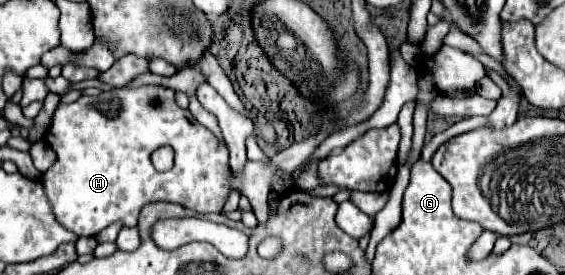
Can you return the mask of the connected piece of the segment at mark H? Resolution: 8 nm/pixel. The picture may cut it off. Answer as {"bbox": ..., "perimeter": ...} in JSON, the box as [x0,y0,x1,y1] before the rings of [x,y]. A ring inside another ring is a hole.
{"bbox":[43,84,231,236],"perimeter":[[[147,84],[147,86],[139,86],[139,88],[119,88],[119,90],[109,90],[109,92],[101,92],[99,98],[95,100],[95,96],[81,96],[77,98],[75,102],[71,104],[61,104],[57,106],[55,114],[53,114],[53,122],[47,130],[47,136],[45,136],[47,144],[55,150],[57,154],[57,162],[43,174],[43,186],[45,186],[45,194],[53,206],[53,212],[57,216],[57,220],[69,228],[71,232],[75,232],[77,236],[95,236],[95,232],[101,232],[103,228],[107,228],[109,224],[115,224],[115,222],[121,222],[125,228],[133,228],[137,226],[137,216],[141,212],[141,208],[149,202],[171,202],[171,204],[179,204],[179,206],[185,206],[185,208],[191,208],[191,210],[197,210],[197,212],[221,212],[223,208],[223,202],[225,202],[225,196],[231,192],[229,190],[229,176],[231,176],[231,170],[229,170],[229,154],[227,154],[227,148],[225,144],[221,144],[215,134],[211,130],[207,130],[205,126],[201,126],[189,110],[183,110],[177,106],[175,102],[175,90],[171,88],[165,88],[165,86],[157,86],[157,84]],[[153,100],[159,100],[159,104],[153,104]],[[163,144],[169,144],[173,150],[175,150],[175,166],[169,170],[169,172],[157,172],[151,164],[151,152],[157,150],[159,146]]]}

